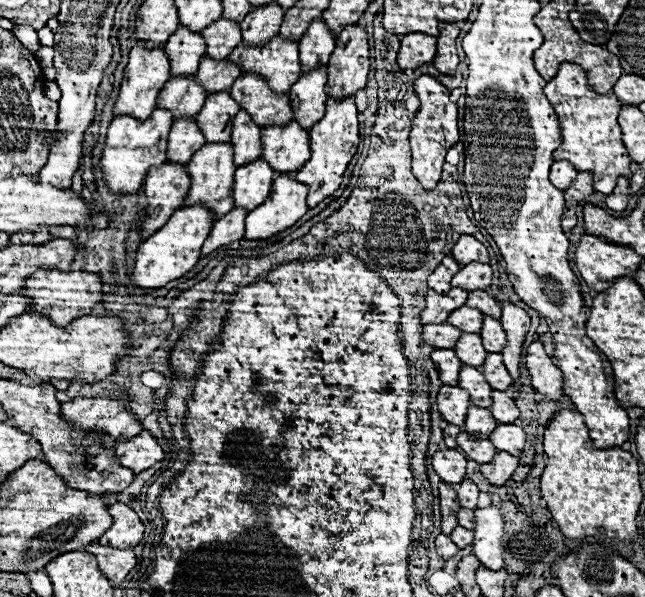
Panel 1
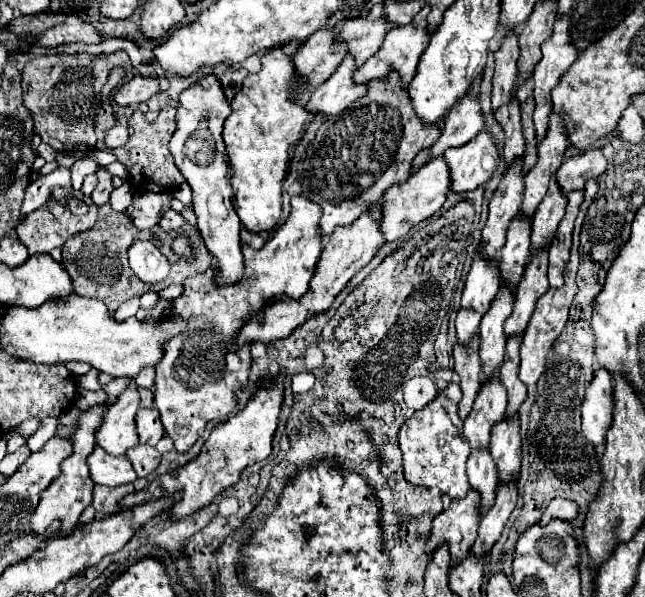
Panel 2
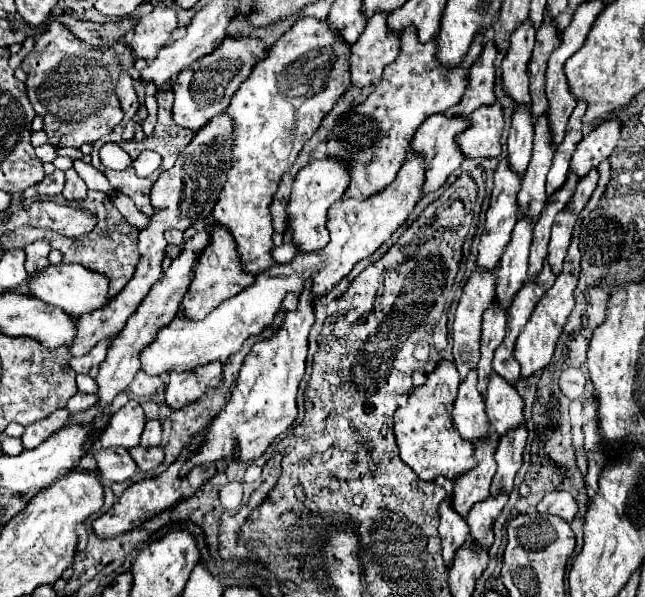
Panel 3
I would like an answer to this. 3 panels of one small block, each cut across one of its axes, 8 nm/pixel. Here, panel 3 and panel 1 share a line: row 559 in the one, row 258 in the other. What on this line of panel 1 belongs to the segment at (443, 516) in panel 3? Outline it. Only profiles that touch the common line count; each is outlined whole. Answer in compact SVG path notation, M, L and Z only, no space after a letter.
M450 254L444 256L442 264L428 276L428 286L436 292L448 292L448 288L452 288L450 280L458 270L460 270L460 264Z

